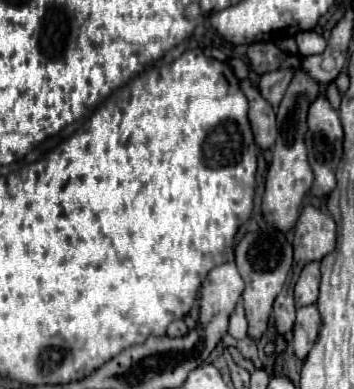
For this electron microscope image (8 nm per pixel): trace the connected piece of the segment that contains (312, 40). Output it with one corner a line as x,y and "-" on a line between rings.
299,32
295,36
295,42
299,46
299,54
301,56
309,56
309,54
321,54
327,48
327,42
323,40
323,36
315,34
315,32

